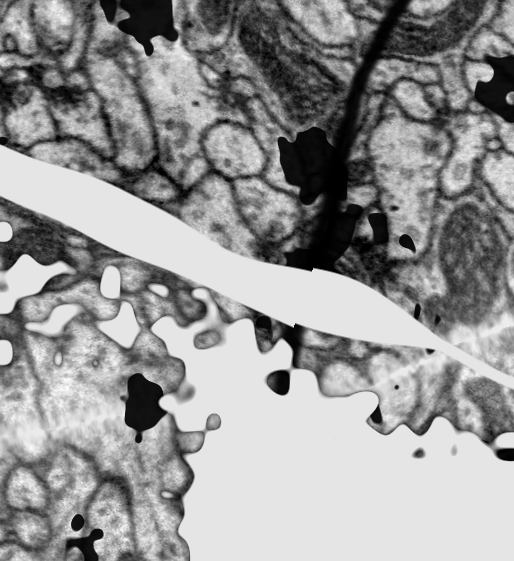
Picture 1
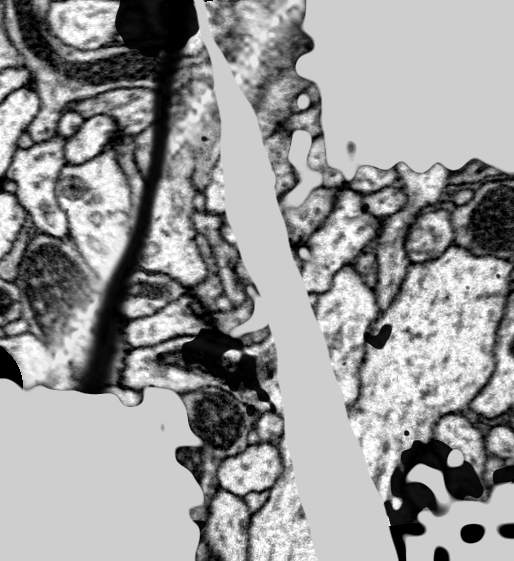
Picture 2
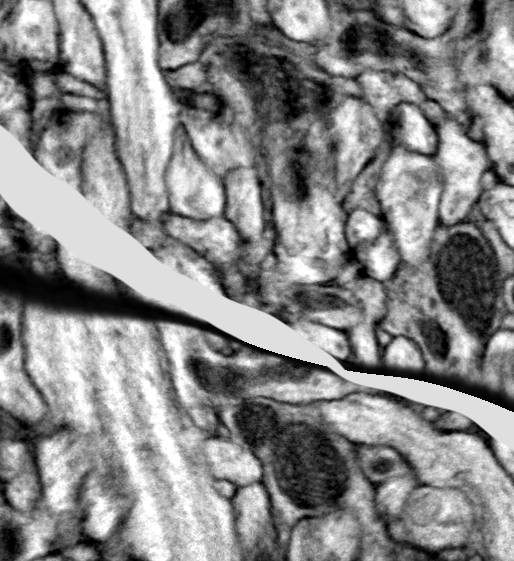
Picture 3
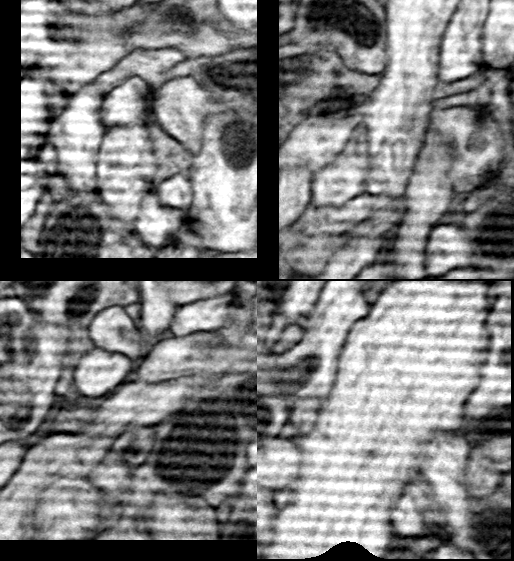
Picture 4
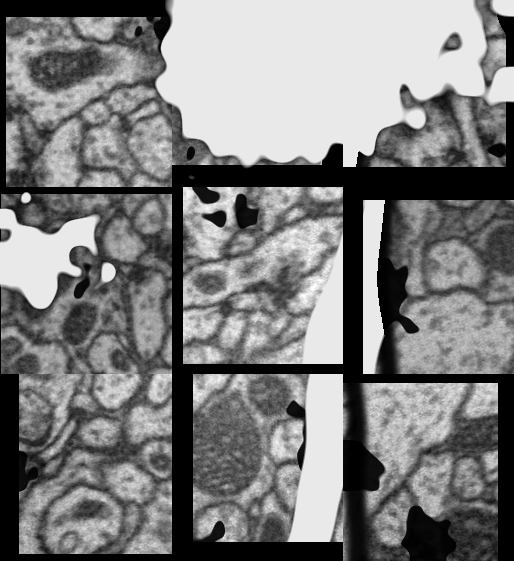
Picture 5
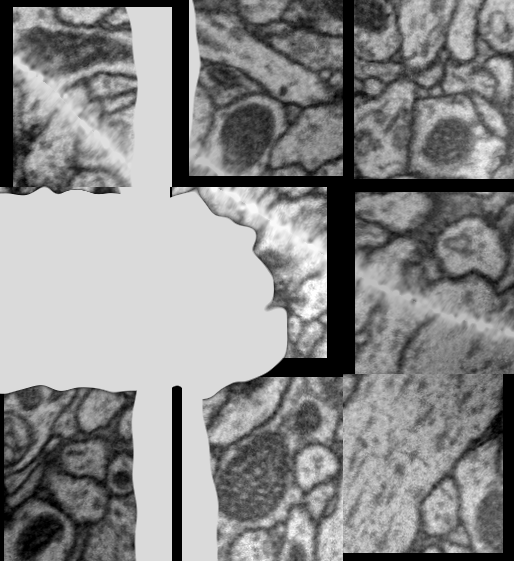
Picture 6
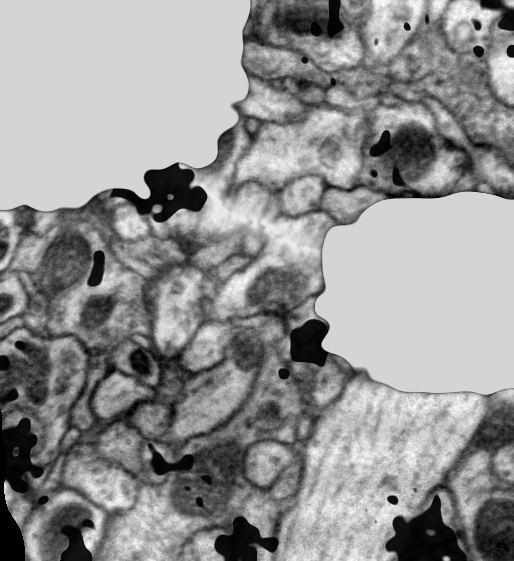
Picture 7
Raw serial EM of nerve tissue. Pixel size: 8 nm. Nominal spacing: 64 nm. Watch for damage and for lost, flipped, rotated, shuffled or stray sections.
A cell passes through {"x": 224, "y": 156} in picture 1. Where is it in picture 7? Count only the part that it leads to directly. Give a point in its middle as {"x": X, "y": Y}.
{"x": 302, "y": 196}

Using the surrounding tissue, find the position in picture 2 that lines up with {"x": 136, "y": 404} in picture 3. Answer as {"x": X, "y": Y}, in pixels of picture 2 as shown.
{"x": 392, "y": 395}

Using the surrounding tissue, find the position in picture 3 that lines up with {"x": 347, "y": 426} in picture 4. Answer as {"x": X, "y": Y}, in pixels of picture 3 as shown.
{"x": 161, "y": 421}

